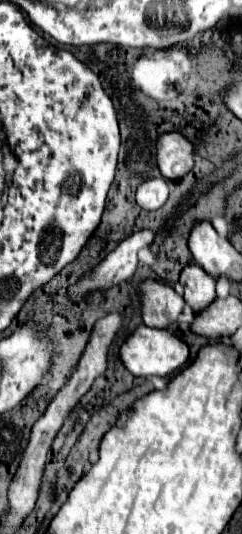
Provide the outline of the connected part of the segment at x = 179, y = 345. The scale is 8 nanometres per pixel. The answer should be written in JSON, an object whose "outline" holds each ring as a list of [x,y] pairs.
{"outline":[[[140,326],[120,348],[120,358],[134,376],[168,378],[174,372],[178,372],[180,368],[184,368],[184,364],[188,362],[188,356],[190,356],[190,350],[178,336],[174,336],[166,330],[156,330],[156,328],[148,328],[148,326]]]}

